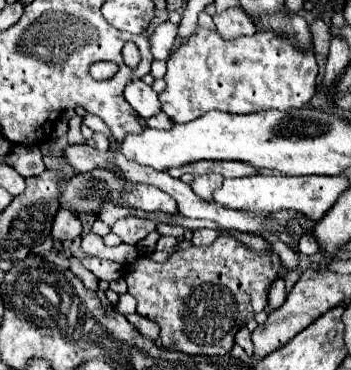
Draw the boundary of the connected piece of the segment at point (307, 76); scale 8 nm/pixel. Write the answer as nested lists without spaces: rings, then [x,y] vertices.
[[[198,29],[196,35],[192,35],[186,45],[182,45],[172,57],[168,59],[168,73],[166,73],[166,91],[160,93],[162,111],[174,121],[174,123],[188,123],[204,113],[218,109],[226,113],[258,113],[264,109],[300,109],[310,103],[316,89],[316,77],[318,77],[318,65],[314,57],[314,49],[300,49],[290,39],[276,31],[258,31],[252,37],[238,37],[232,41],[222,39],[216,31]]]

